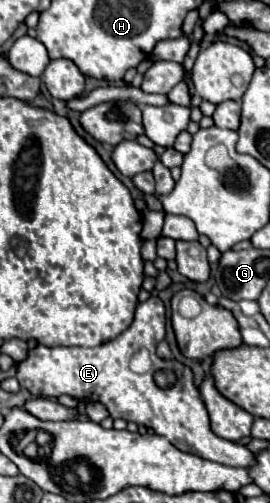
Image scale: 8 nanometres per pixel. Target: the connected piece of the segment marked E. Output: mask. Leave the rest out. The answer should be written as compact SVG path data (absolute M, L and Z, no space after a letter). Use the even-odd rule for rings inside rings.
M151 297L145 303L139 303L135 309L135 319L115 341L109 341L97 349L85 347L43 347L37 345L29 351L29 357L17 367L17 381L35 397L53 397L71 395L81 401L99 401L107 407L113 419L121 417L125 421L135 421L137 425L151 427L157 435L169 437L181 451L197 453L209 461L221 465L253 465L253 453L245 445L237 445L217 437L211 429L207 409L199 395L199 389L193 383L193 373L183 363L171 359L159 359L155 347L165 339L165 305L159 297ZM139 349L151 353L153 369L173 369L179 377L177 385L171 389L159 389L153 383L153 371L139 375L129 369L129 361Z

